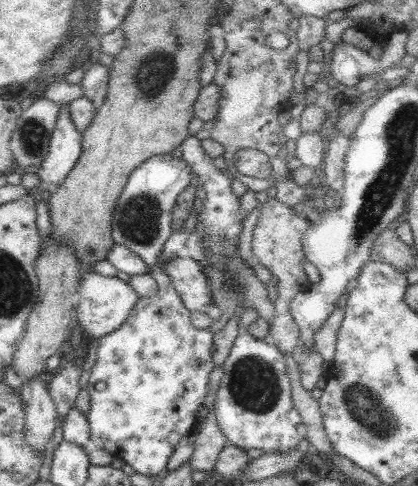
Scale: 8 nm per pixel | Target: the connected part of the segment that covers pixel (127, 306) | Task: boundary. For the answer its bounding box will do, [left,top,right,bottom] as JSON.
[74,271,140,338]

